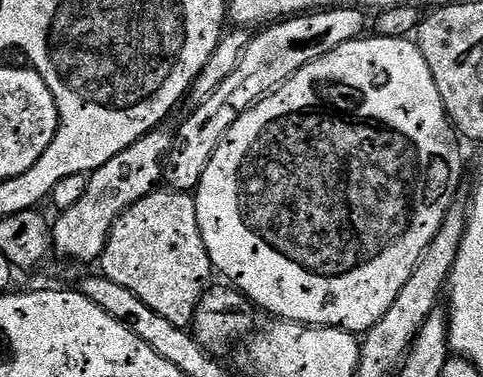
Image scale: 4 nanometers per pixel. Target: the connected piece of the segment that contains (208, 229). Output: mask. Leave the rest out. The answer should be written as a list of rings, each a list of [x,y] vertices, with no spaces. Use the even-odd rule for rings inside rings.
[[[405,37],[400,39],[369,38],[353,39],[347,45],[339,45],[339,49],[311,61],[311,65],[303,65],[303,69],[299,69],[299,73],[291,76],[272,95],[260,99],[251,109],[247,109],[247,113],[239,116],[235,125],[231,125],[231,129],[227,129],[227,137],[223,137],[223,141],[219,141],[195,192],[195,213],[199,221],[199,233],[203,237],[203,245],[213,262],[214,272],[218,276],[226,275],[230,279],[226,280],[240,291],[254,308],[262,307],[263,310],[270,311],[273,317],[281,321],[305,323],[309,327],[342,327],[343,330],[354,333],[364,333],[370,327],[374,327],[379,321],[379,317],[383,317],[383,313],[387,313],[387,309],[391,309],[391,301],[395,301],[395,297],[399,297],[399,289],[403,289],[403,285],[407,285],[407,277],[411,277],[419,257],[423,257],[427,245],[431,245],[431,237],[435,237],[435,233],[439,233],[439,225],[443,225],[446,211],[458,198],[457,190],[461,187],[461,147],[457,144],[459,136],[453,124],[449,122],[449,114],[446,113],[443,101],[439,97],[439,89],[435,89],[435,77],[431,77],[431,69],[427,65],[423,53],[417,47],[416,42]]]

